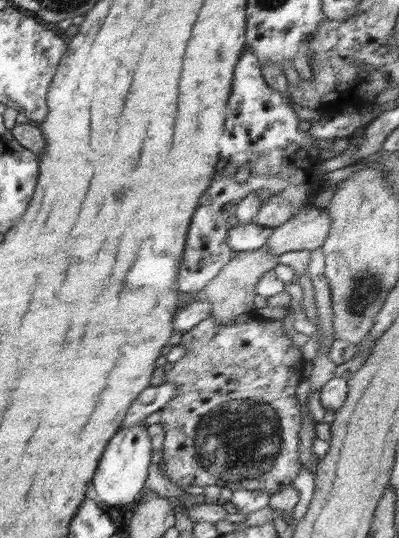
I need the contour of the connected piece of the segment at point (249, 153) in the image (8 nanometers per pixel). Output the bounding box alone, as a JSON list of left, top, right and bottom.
[217,45,376,228]

